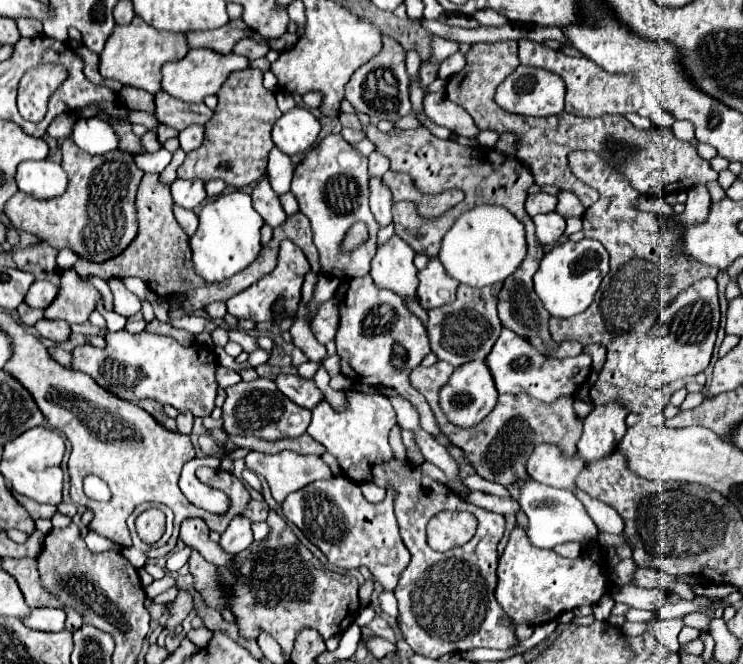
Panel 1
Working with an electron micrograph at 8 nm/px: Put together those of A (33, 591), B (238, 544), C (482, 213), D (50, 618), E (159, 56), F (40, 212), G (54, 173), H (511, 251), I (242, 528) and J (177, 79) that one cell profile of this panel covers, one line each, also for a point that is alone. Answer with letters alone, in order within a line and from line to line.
A
B I
C H
D
E
F
G
J

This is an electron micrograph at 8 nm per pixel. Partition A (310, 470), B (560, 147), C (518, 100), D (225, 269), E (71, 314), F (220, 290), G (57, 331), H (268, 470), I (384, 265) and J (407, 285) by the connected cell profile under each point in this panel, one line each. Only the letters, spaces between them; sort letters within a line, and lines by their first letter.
A H
B
C
D
E
F
G
I J

